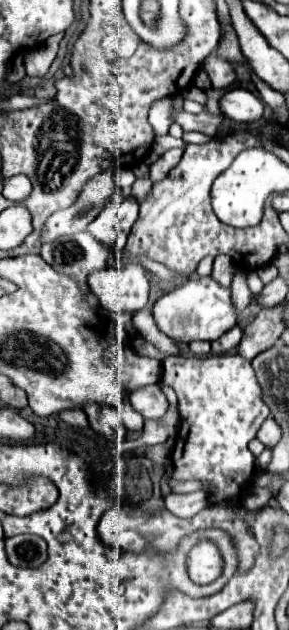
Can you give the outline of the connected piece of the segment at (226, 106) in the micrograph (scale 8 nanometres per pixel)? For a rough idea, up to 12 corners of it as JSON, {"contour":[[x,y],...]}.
{"contour":[[235,87],[221,101],[221,113],[237,123],[263,117],[263,101]]}

